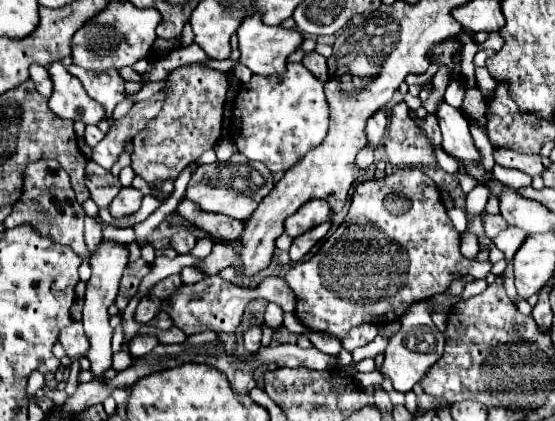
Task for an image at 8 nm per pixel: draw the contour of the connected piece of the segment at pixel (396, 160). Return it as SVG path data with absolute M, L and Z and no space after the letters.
M400 108L392 110L390 128L388 128L388 142L384 142L388 160L396 168L406 166L432 166L438 168L436 148L432 146L426 132L410 118L408 110Z

